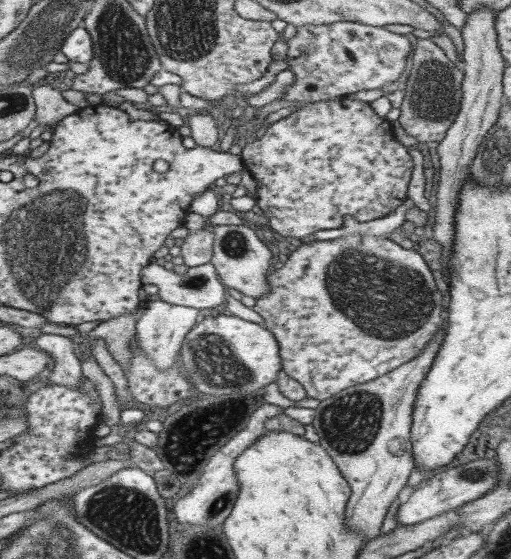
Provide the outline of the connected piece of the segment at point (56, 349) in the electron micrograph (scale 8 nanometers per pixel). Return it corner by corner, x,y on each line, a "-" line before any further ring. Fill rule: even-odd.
42,334
34,340
36,348
47,351
54,356
54,368
50,372
48,384
62,385
66,388
82,388
82,360
79,354
81,346
78,339
58,336
58,334

